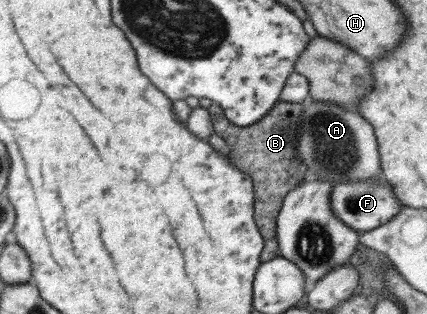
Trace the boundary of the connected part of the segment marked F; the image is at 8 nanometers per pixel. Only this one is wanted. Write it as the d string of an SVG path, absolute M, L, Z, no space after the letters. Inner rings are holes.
M370 177L370 179L362 179L362 181L358 179L336 183L330 190L330 209L333 210L333 214L344 225L348 225L357 232L366 232L387 224L392 218L395 218L395 214L399 212L401 206L402 204L394 196L392 188L381 177L379 180Z

